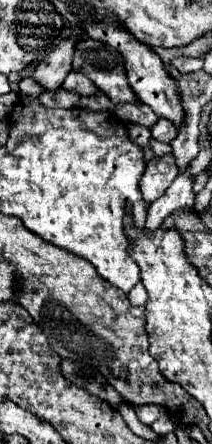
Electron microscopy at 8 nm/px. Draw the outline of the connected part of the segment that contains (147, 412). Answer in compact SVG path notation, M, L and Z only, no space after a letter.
M146 404L146 406L136 408L136 414L138 414L138 418L140 418L142 424L148 424L150 426L152 422L156 422L158 418L162 418L166 414L166 408L154 406L154 404Z

